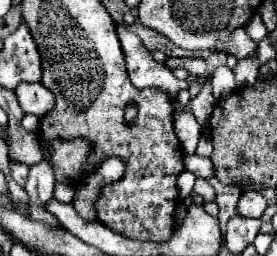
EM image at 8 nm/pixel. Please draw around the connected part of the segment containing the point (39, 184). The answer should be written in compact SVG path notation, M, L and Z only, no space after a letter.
M42 160L34 166L30 166L30 176L26 182L26 192L30 196L30 216L34 220L44 220L50 226L58 226L58 220L54 216L50 216L44 210L44 204L54 196L54 170L50 166L50 162Z

